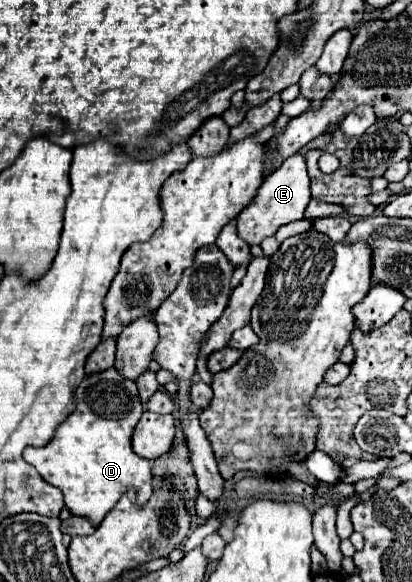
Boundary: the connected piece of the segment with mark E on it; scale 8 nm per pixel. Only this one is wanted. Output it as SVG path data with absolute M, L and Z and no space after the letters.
M294 153L280 165L280 169L276 169L264 179L254 203L248 205L238 215L236 229L238 229L240 239L244 239L250 247L260 245L262 239L272 237L278 231L278 227L304 219L304 209L308 201L310 201L310 177L306 171L306 157L300 153Z

